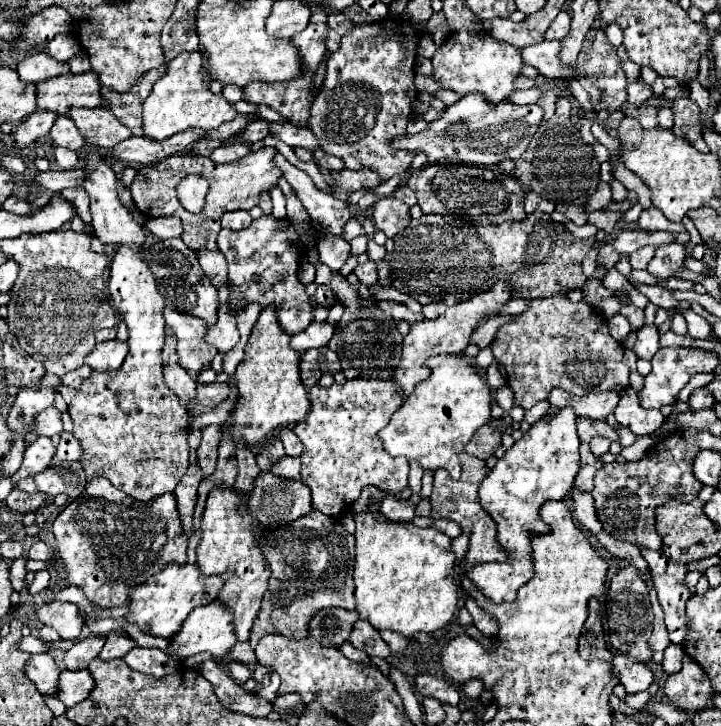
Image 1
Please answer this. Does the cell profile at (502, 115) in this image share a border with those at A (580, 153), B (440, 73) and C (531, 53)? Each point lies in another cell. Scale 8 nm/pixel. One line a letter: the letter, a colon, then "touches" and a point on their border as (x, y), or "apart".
A: touches (527, 147)
B: touches (484, 98)
C: apart

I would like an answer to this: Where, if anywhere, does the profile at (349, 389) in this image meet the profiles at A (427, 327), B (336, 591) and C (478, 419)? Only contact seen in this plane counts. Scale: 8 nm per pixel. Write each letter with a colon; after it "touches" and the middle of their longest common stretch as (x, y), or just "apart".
A: touches (396, 390)
B: touches (325, 513)
C: touches (381, 442)

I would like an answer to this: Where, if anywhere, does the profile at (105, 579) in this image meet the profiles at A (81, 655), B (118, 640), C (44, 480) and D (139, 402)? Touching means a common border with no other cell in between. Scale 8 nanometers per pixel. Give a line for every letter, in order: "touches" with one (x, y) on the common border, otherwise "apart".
A: apart
B: apart
C: touches (80, 494)
D: touches (127, 493)

